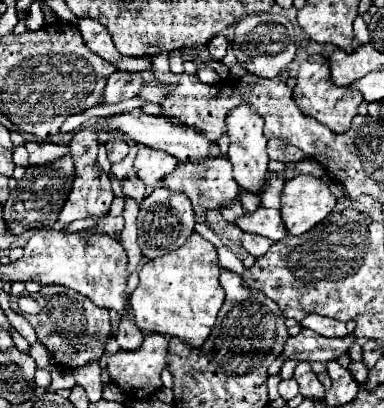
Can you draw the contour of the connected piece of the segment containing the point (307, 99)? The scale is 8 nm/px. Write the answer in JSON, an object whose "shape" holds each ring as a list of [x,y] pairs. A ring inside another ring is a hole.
{"shape":[[[312,55],[308,61],[304,61],[298,69],[298,83],[292,91],[292,97],[298,105],[298,109],[308,115],[314,117],[316,121],[324,123],[332,133],[344,133],[350,129],[352,119],[358,115],[358,105],[364,101],[360,97],[360,93],[348,89],[348,87],[332,87],[332,81],[328,77],[328,61],[320,55]]]}

